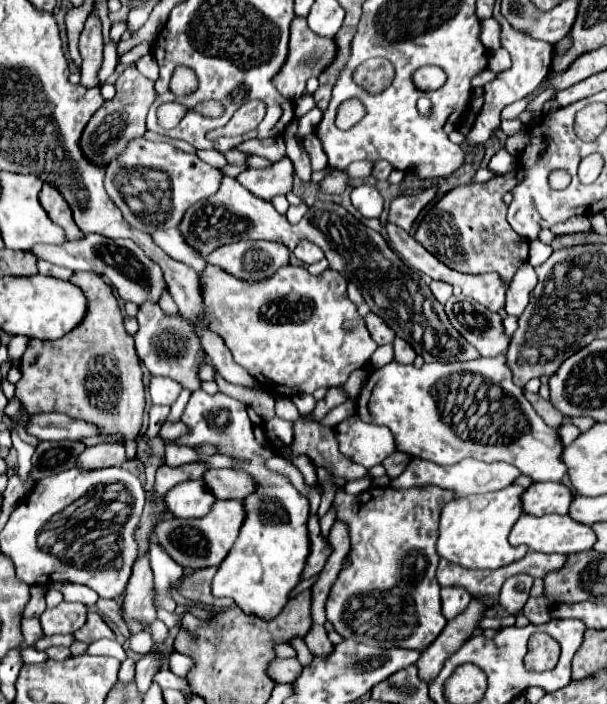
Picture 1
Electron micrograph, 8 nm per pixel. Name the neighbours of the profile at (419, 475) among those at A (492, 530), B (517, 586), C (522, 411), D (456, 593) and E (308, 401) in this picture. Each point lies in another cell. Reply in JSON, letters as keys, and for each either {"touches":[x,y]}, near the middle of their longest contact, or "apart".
{"A":{"touches":[483,493]},"B":"apart","C":{"touches":[469,457]},"D":"apart","E":"apart"}

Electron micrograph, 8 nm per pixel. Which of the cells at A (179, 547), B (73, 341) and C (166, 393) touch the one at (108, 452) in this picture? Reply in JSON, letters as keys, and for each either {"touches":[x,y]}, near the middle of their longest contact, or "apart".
{"A":"apart","B":{"touches":[125,450]},"C":"apart"}

